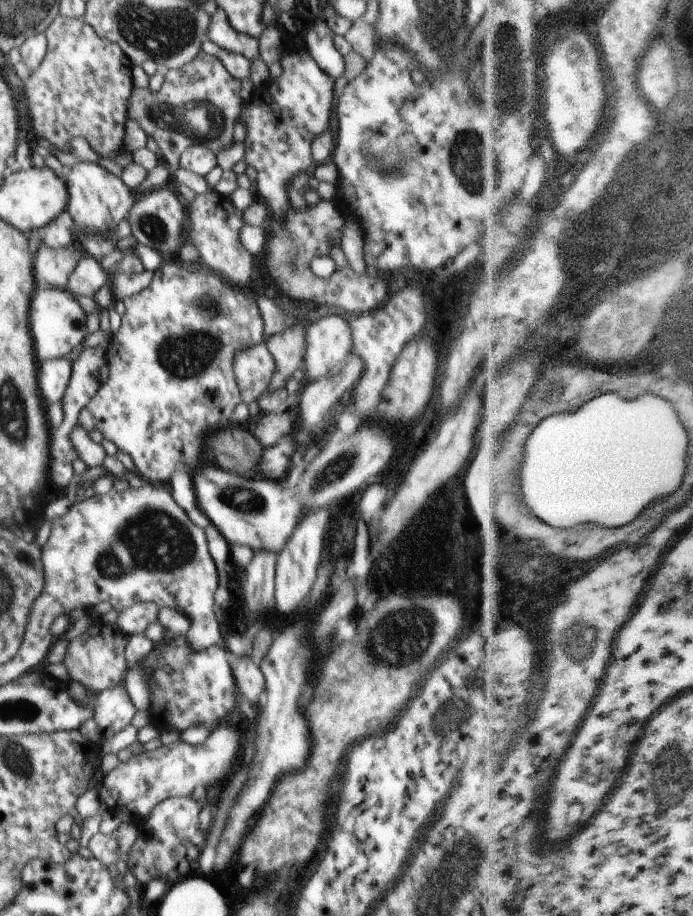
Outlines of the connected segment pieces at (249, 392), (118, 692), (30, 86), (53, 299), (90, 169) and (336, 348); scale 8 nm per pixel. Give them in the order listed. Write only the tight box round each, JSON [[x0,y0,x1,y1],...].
[[232,342,276,406],[93,684,138,741],[24,15,134,157],[30,288,90,366],[65,162,136,234],[304,316,352,380]]

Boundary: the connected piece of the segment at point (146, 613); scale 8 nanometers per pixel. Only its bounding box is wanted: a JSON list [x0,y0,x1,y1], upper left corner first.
[115,602,159,635]

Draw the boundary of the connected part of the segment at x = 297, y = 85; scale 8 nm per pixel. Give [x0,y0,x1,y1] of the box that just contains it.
[238,52,337,222]

